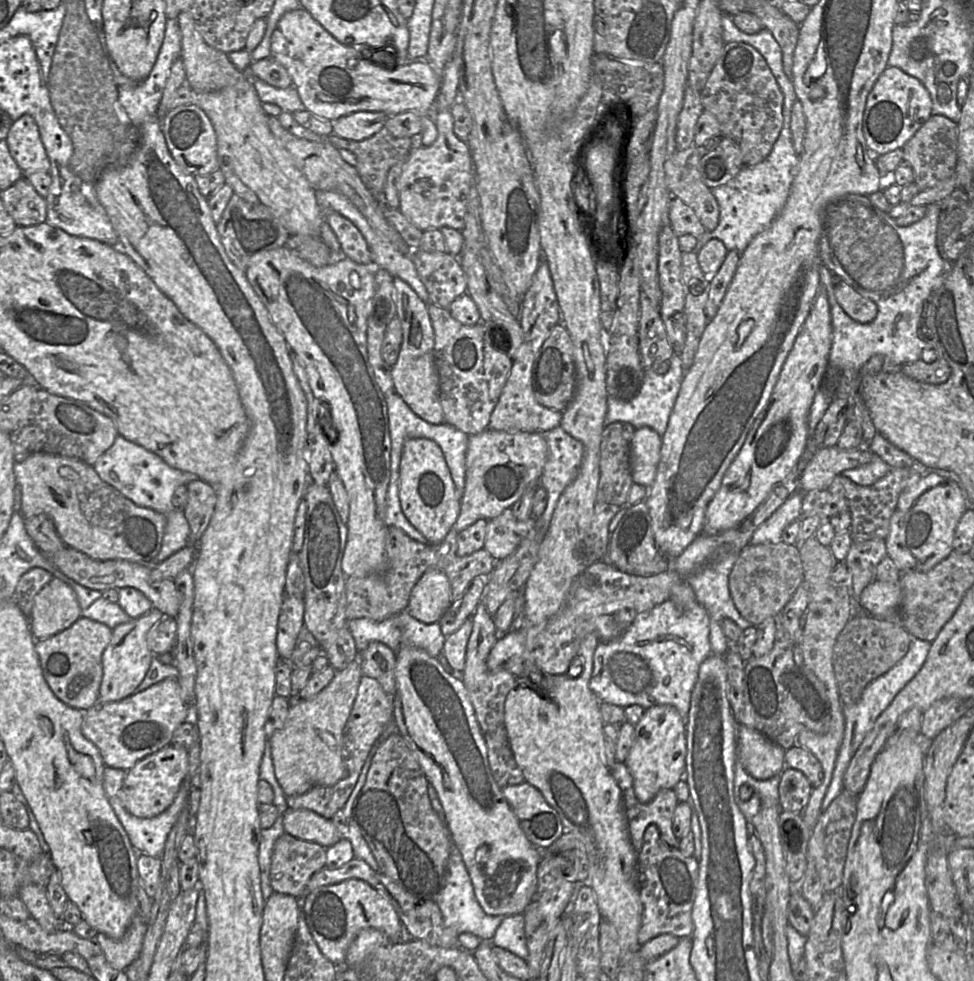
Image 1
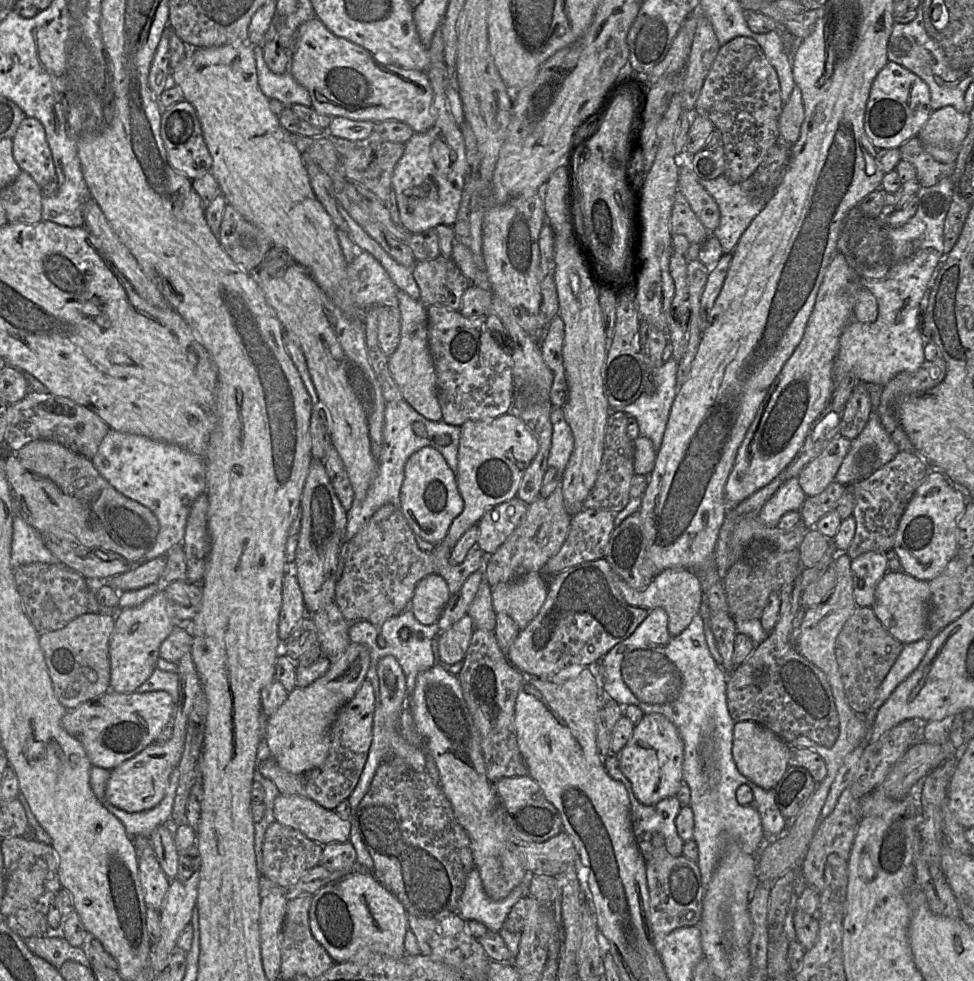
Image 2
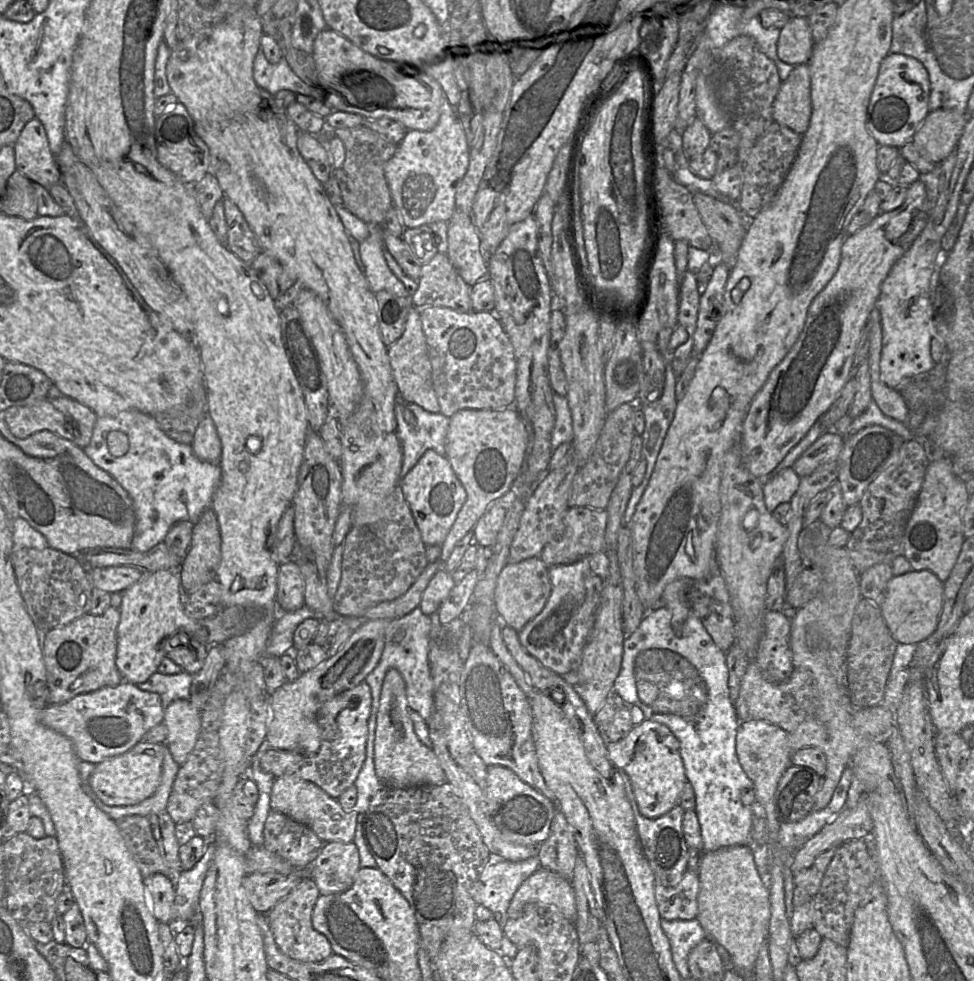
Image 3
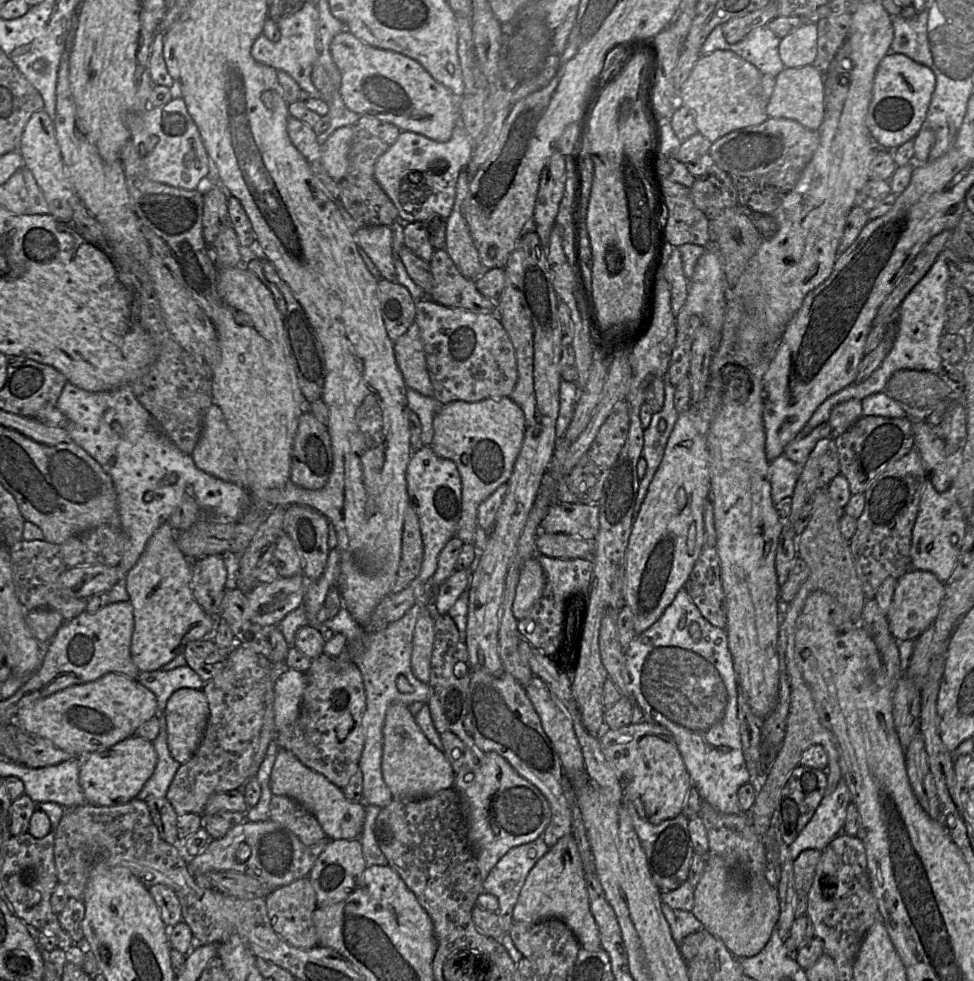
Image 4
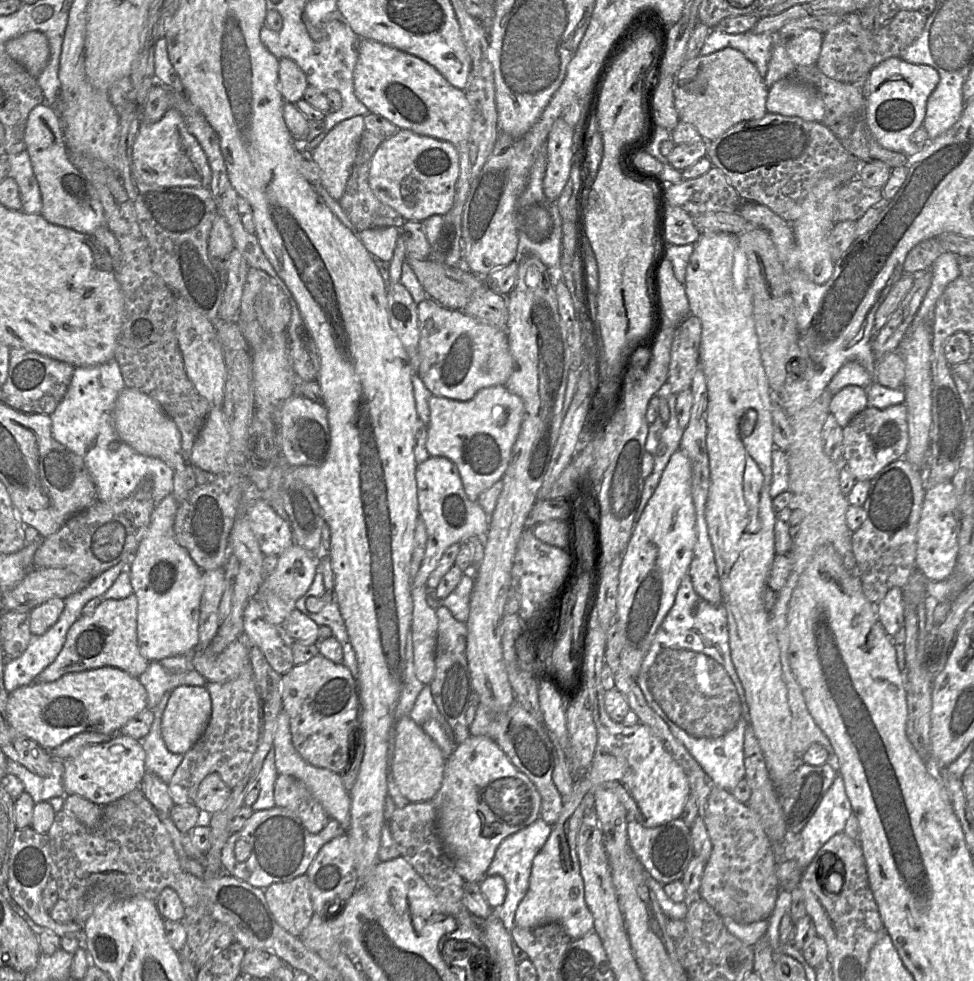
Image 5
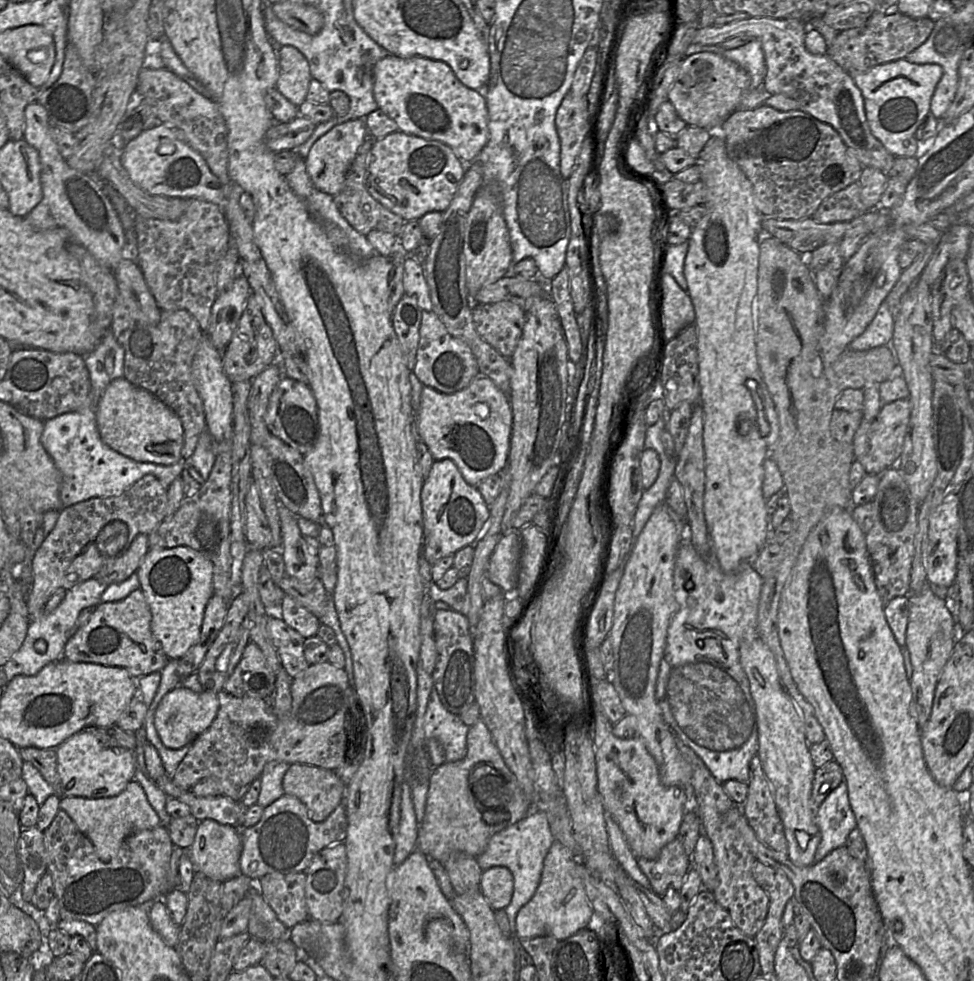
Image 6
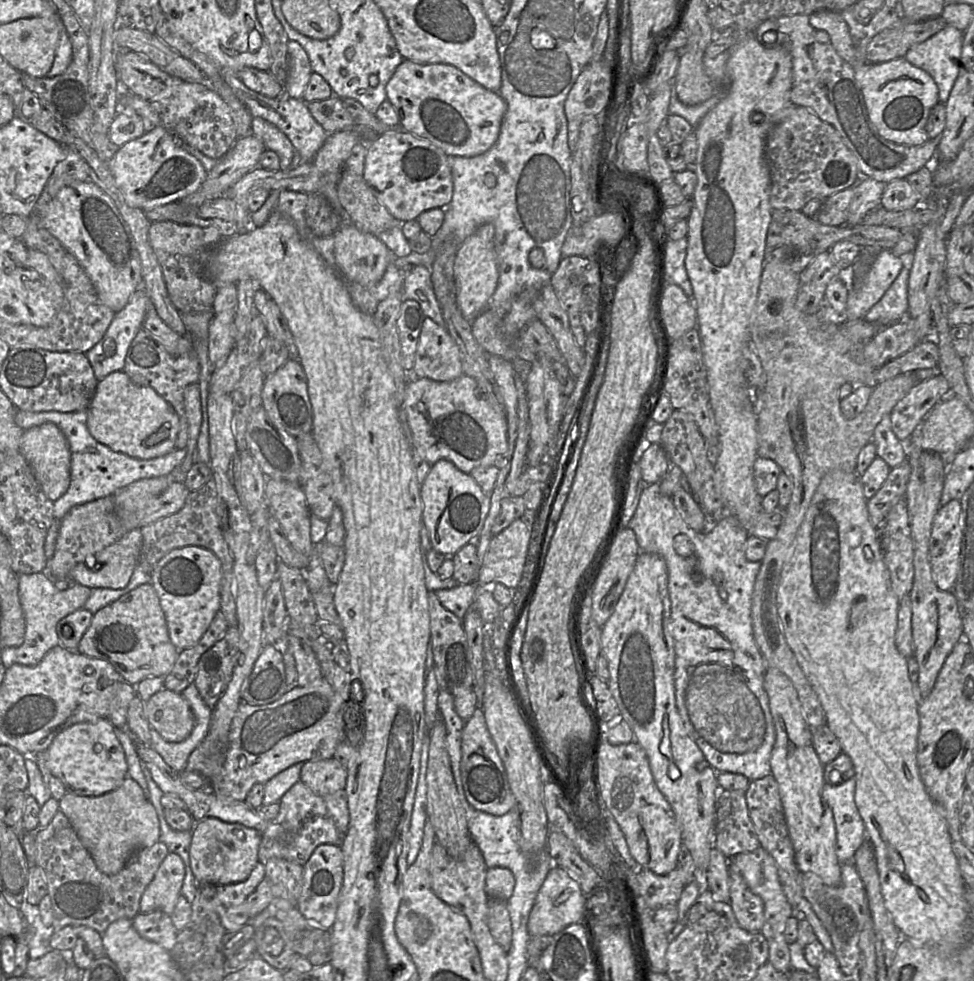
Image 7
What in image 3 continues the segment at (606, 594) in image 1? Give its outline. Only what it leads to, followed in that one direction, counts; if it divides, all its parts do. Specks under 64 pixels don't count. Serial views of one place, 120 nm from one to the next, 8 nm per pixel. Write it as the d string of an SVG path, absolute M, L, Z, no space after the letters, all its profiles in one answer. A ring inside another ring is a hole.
M586 559L552 566L548 572L551 594L542 611L518 632L518 637L526 651L542 665L565 675L576 671L580 665L599 608L603 580L593 572Z

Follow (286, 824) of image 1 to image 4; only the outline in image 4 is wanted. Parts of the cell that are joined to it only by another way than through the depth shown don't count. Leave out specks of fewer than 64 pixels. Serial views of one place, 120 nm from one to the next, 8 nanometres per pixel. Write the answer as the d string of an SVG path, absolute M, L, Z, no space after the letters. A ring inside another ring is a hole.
M279 748L271 771L270 789L273 795L292 798L313 814L330 840L357 839L362 832L365 806L345 798L342 789L324 775L302 764L290 751Z

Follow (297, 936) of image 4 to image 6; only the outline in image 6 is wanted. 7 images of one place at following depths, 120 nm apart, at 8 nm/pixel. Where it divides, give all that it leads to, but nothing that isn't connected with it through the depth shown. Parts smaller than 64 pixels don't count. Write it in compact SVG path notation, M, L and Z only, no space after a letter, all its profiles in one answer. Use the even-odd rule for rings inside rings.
M305 872L266 874L257 885L265 901L288 929L309 918Z

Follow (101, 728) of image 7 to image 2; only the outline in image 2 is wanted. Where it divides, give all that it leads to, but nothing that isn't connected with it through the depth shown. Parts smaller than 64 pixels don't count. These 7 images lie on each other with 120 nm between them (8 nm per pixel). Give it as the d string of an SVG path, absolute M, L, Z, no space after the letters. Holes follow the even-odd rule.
M185 653L179 662L179 699L174 710L173 733L165 744L152 743L135 756L111 769L106 785L106 799L114 806L127 811L139 812L155 807L164 797L172 771L178 766L184 748L188 717L196 695L201 690L201 681L193 662L192 653Z

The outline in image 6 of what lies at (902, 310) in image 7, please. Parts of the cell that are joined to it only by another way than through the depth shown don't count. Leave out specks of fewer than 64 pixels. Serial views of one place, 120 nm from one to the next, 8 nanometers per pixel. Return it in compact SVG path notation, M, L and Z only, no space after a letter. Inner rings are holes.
M885 298L872 322L861 335L849 344L848 349L865 351L879 346L890 345L895 317L895 309L888 306Z

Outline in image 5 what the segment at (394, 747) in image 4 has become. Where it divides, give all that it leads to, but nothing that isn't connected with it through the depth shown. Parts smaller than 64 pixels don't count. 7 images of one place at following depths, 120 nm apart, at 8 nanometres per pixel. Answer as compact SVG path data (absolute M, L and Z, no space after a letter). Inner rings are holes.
M410 716L396 720L389 770L401 795L410 803L430 801L437 794L442 784L446 761L440 748Z

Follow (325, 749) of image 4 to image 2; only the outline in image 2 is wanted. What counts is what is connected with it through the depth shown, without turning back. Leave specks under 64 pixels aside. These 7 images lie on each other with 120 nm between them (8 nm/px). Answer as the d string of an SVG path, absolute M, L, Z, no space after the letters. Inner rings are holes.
M365 679L354 697L338 711L331 726L328 755L321 766L294 774L281 768L271 757L260 763L260 773L276 785L280 794L303 796L326 809L335 810L339 803L349 798L359 781L372 742L374 710L374 690Z

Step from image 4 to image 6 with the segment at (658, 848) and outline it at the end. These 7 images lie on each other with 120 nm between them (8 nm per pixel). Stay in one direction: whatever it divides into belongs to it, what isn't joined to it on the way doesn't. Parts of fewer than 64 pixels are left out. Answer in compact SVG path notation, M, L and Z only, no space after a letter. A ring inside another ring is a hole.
M678 836L665 845L655 859L640 857L637 862L649 880L651 890L659 896L669 888L680 891L692 867L692 857L686 854Z

